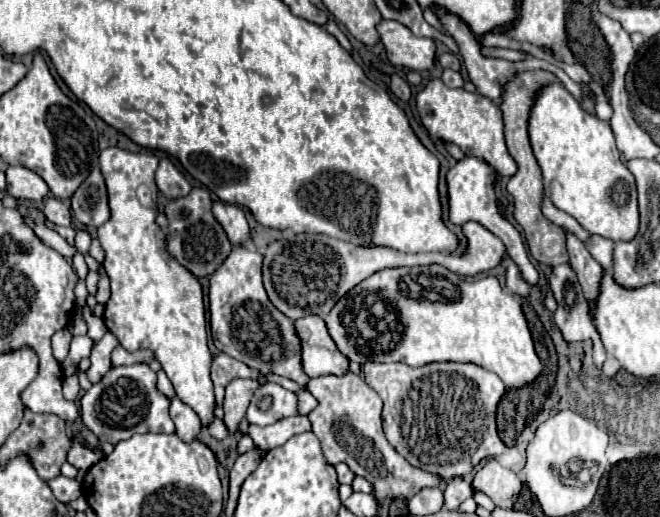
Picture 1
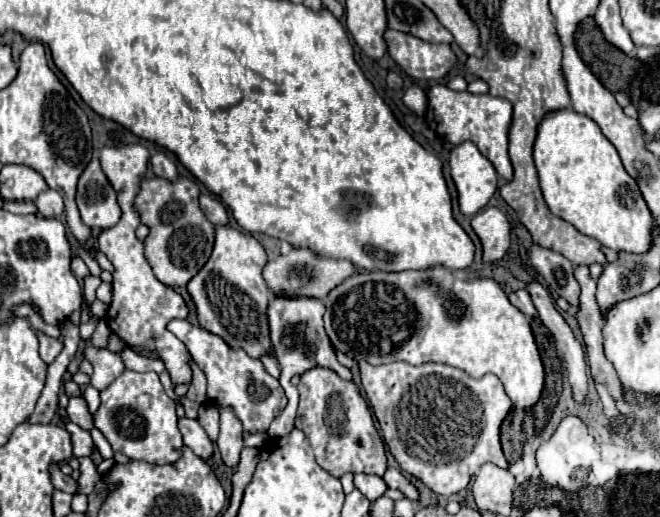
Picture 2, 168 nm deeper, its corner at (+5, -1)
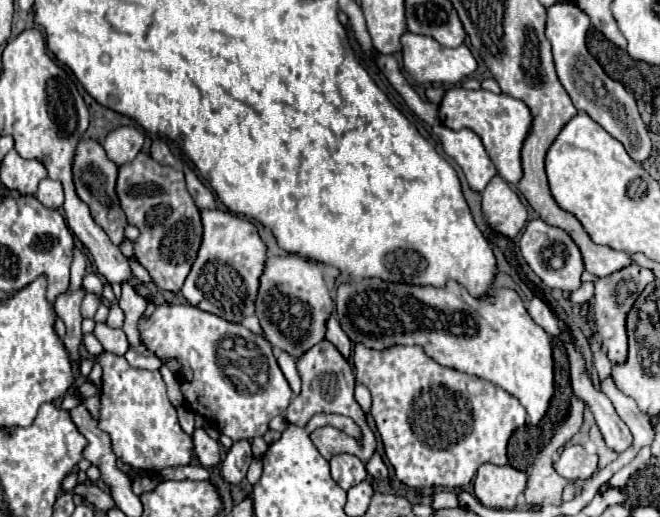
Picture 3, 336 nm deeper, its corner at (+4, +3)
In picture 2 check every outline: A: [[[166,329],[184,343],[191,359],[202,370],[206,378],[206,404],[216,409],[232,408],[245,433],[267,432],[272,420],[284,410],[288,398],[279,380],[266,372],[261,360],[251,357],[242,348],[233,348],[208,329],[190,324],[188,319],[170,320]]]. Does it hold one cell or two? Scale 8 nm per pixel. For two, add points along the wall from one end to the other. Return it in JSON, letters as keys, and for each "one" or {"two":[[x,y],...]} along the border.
{"A":"one"}

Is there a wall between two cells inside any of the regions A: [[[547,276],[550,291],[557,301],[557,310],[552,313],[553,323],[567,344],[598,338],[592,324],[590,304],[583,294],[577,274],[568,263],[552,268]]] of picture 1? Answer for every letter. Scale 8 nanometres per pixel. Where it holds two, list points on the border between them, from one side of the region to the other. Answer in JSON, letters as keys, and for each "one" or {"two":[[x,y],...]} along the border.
{"A":"one"}

